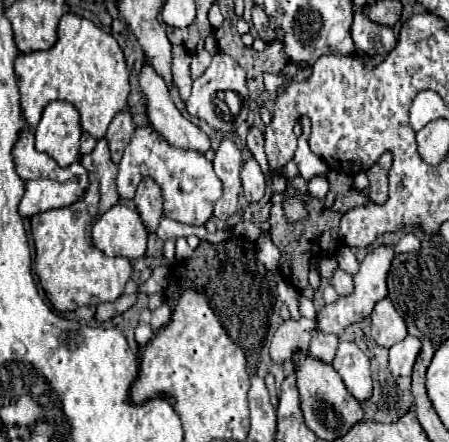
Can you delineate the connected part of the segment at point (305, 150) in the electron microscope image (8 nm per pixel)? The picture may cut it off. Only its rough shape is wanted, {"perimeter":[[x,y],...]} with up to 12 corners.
{"perimeter":[[300,119],[302,135],[294,163],[300,175],[310,181],[326,177],[328,165],[308,147],[310,119]]}

